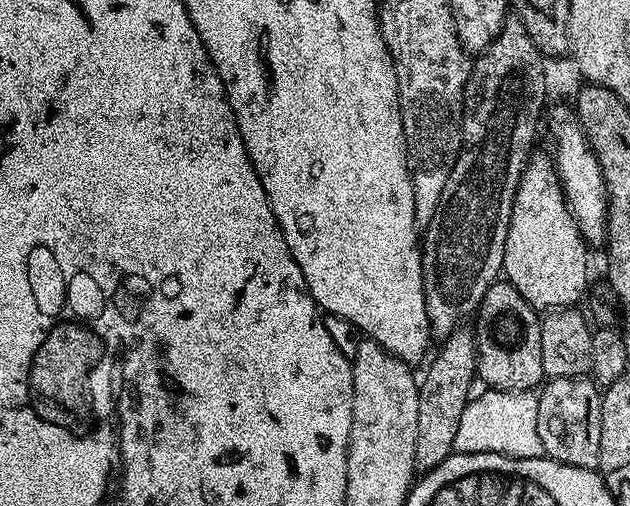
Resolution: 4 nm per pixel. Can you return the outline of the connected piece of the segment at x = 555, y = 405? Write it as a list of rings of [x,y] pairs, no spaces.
[[[556,376],[542,385],[538,399],[544,453],[550,459],[574,468],[594,469],[599,462],[601,446],[601,392],[594,379]]]

